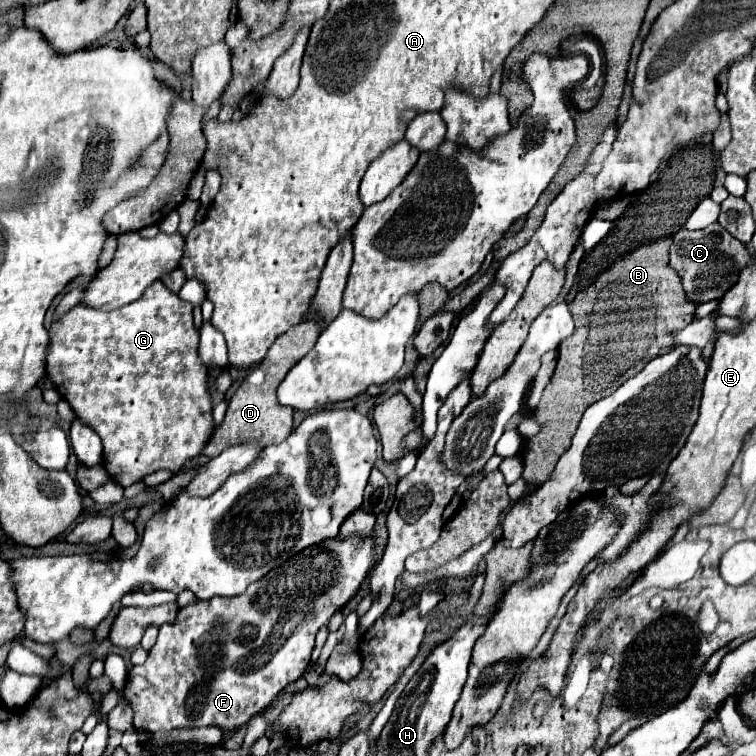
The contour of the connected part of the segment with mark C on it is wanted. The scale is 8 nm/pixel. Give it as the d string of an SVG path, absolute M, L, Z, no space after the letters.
M717 222L707 226L705 230L687 230L681 228L673 236L673 244L669 250L669 264L683 280L683 290L693 304L703 304L709 300L719 300L729 286L737 282L737 276L745 264L749 264L751 254L747 248L733 236L721 228Z

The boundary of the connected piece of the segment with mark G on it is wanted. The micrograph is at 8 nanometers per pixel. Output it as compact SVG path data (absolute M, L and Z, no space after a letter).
M161 280L154 282L137 302L133 302L129 306L107 312L107 310L91 308L91 306L81 302L81 304L73 306L69 312L65 312L63 316L59 316L51 324L51 328L49 328L49 346L45 350L47 378L51 380L53 388L59 392L59 396L69 402L75 416L81 422L89 424L89 428L99 434L99 438L103 440L103 466L109 472L109 476L115 482L119 482L123 488L135 484L137 480L143 480L145 476L149 476L149 474L153 474L157 470L171 470L173 474L177 474L187 460L201 454L201 450L205 448L209 436L213 434L211 396L209 396L209 390L207 390L207 368L197 356L197 346L199 346L199 332L193 326L193 314L191 314L189 304L185 304L177 294L173 294Z

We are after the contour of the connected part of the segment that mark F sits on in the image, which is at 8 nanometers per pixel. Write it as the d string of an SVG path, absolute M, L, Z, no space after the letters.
M349 536L349 538L331 538L319 544L313 544L305 550L301 550L297 556L289 558L285 564L273 568L267 576L263 576L261 580L257 580L255 584L251 584L243 594L237 594L233 598L211 598L211 600L197 600L195 604L189 604L185 608L179 610L177 620L173 624L163 624L159 628L159 636L155 646L149 650L147 660L141 666L133 666L125 684L125 698L131 702L131 708L135 712L135 728L143 728L149 732L165 732L171 728L199 728L199 726L221 726L225 732L229 730L237 730L241 726L247 724L247 720L251 716L255 716L257 712L261 712L265 706L269 706L273 702L273 698L291 682L295 682L305 668L309 666L311 660L311 648L315 644L315 634L319 632L319 628L335 614L339 612L359 590L361 582L365 580L365 576L369 574L371 566L373 566L373 558L375 558L375 540L373 536Z

